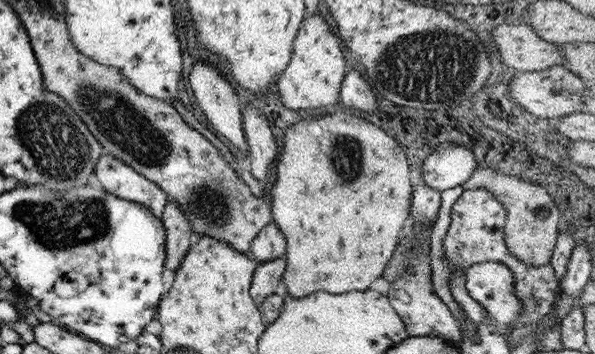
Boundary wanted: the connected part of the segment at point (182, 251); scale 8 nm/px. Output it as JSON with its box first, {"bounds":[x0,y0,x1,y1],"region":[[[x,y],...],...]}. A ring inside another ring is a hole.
{"bounds":[161,200,198,271],"region":[[[168,200],[163,207],[161,222],[165,229],[165,262],[163,266],[168,271],[175,271],[186,255],[186,250],[198,241],[198,237],[189,228],[188,220],[179,205],[172,200]]]}

